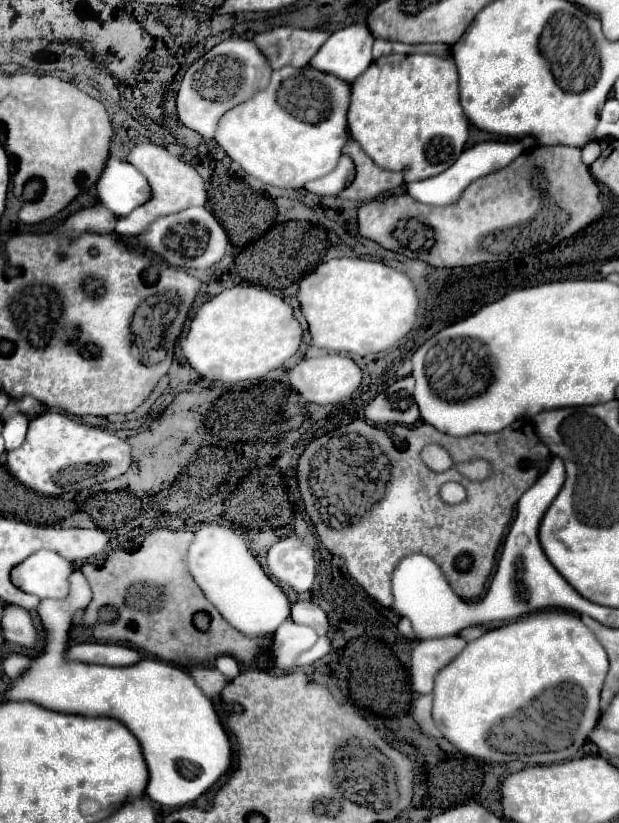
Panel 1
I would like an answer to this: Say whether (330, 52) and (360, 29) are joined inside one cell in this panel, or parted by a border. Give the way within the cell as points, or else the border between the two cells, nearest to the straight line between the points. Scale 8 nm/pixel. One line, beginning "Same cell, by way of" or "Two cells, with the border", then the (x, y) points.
Same cell, by way of (346, 45)

